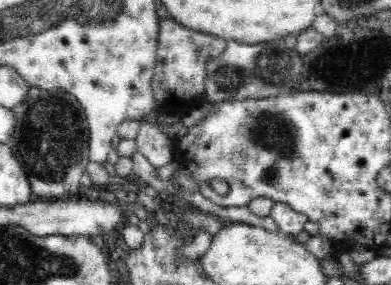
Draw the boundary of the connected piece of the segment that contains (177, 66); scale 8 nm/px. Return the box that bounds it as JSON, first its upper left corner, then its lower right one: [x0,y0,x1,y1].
[152,16,226,121]

